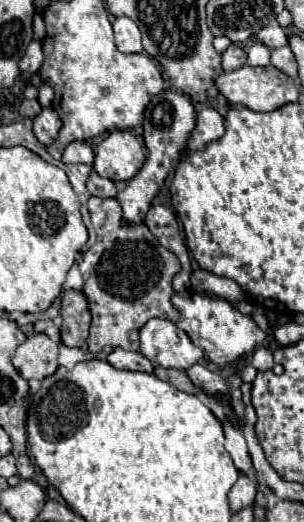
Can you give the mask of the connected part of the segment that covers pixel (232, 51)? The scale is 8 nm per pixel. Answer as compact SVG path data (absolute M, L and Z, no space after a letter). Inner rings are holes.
M230 43L228 49L222 53L224 71L234 71L234 69L238 69L242 65L246 65L246 51L240 45Z

